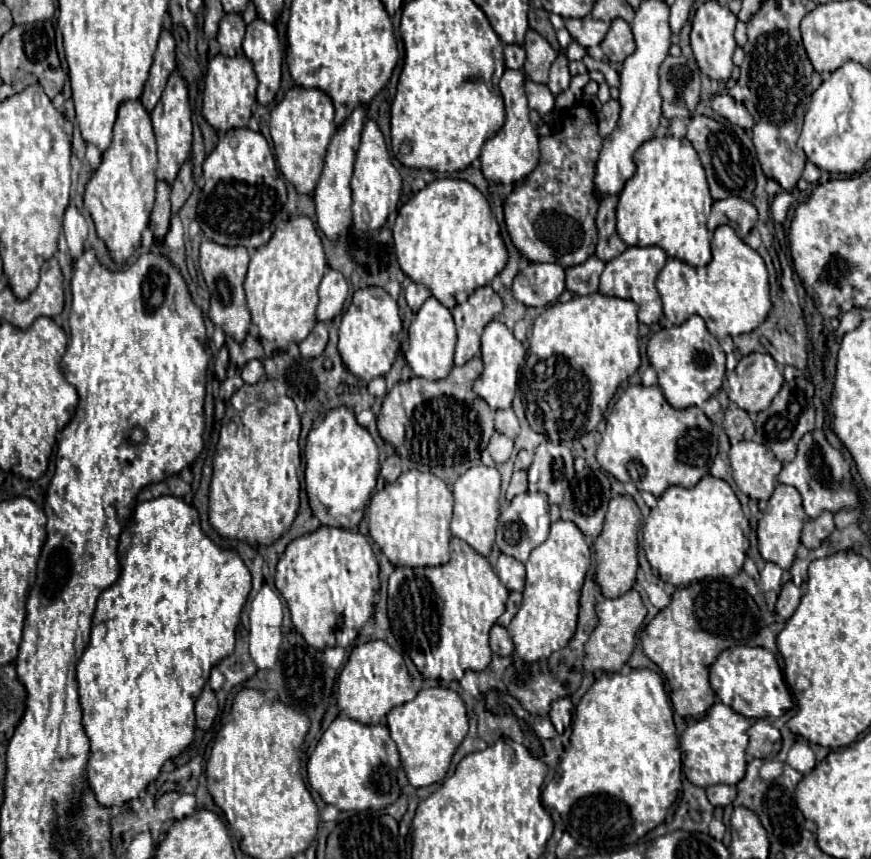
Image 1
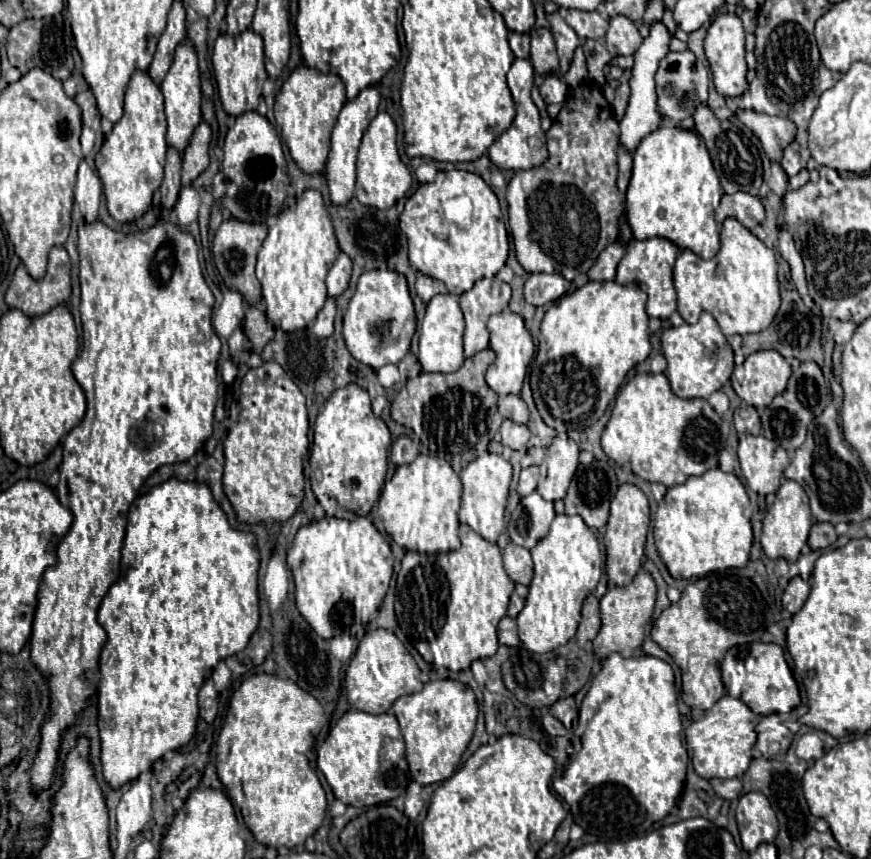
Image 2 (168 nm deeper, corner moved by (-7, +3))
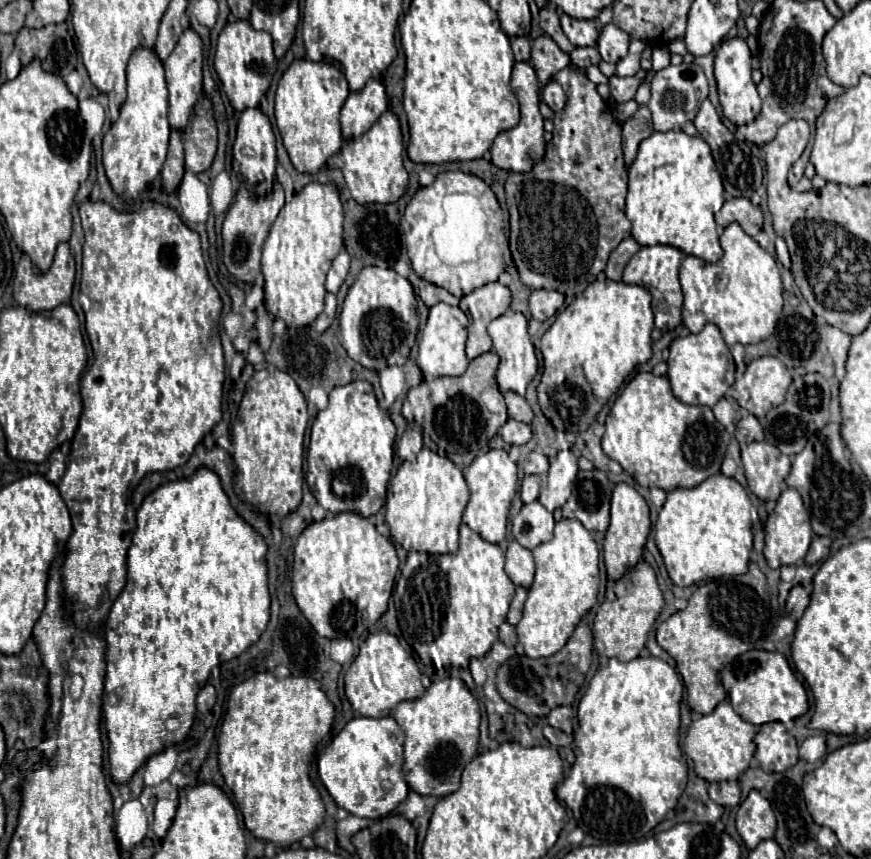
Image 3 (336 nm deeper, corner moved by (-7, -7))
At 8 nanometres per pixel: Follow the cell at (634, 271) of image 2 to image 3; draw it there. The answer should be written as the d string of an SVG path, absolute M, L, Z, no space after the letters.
M664 244L644 246L630 258L630 262L626 264L626 270L624 270L622 280L626 284L644 286L652 294L652 298L654 298L652 310L654 310L656 328L660 328L662 332L674 330L682 322L680 312L682 312L682 298L684 296L682 296L682 288L678 288L678 266L682 264L684 258L686 258L686 254L674 246L664 246Z

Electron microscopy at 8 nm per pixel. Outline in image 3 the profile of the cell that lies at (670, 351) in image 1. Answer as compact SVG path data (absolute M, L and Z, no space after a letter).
M706 324L700 334L688 334L670 344L668 380L674 396L686 404L706 404L712 408L726 394L734 384L734 358L716 324Z

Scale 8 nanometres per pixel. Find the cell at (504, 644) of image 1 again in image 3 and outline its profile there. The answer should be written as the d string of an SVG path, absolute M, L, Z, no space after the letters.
M504 622L500 626L500 640L506 644L506 646L516 646L516 628L508 622Z

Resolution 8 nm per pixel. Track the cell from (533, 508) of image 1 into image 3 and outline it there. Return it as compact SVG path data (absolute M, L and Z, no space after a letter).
M536 500L524 504L522 510L512 518L512 534L524 548L532 550L542 542L552 540L554 518L552 514Z

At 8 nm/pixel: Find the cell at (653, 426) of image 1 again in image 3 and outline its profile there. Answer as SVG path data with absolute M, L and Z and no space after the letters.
M638 372L610 408L602 448L612 460L620 462L638 484L648 488L656 486L668 492L674 488L694 488L706 478L720 474L720 464L726 454L724 434L724 426L714 418L708 406L692 406L678 398L674 400L666 376Z

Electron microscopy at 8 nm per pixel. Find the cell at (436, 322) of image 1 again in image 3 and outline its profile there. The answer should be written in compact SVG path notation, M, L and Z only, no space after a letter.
M438 302L430 308L428 322L424 326L422 338L420 338L420 354L416 358L424 378L440 378L440 376L462 376L468 368L468 358L464 352L466 344L466 328L468 318L458 306L448 306L444 302Z

